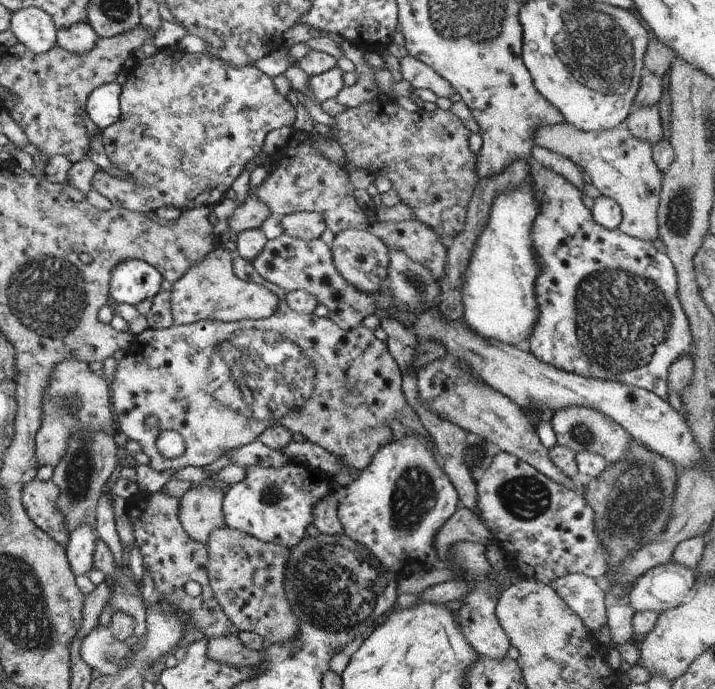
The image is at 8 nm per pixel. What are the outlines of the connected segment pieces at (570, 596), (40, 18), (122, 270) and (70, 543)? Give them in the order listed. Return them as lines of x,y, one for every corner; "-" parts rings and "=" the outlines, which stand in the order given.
565,574
548,584
591,634
606,624
608,599
603,585
582,574
=
35,6
11,12
10,30
17,42
33,54
41,54
56,44
56,28
52,18
=
140,260
119,262
109,274
108,296
111,304
135,306
143,300
151,300
159,292
162,276
152,266
=
77,526
68,536
64,550
73,576
87,575
91,570
96,537
94,528
89,526

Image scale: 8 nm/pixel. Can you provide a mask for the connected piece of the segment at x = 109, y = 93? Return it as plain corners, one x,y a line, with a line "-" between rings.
115,81
94,88
87,97
84,110
98,132
117,122
121,114
119,93
121,87

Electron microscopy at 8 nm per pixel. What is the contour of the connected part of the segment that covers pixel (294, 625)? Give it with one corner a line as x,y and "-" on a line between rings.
227,526
209,532
206,546
206,574
209,588
229,622
239,631
254,632
268,644
297,638
299,622
285,598
285,562
289,549
269,544

